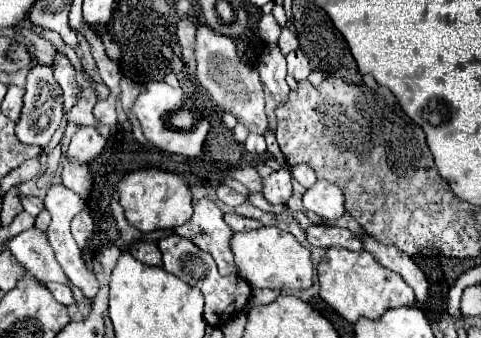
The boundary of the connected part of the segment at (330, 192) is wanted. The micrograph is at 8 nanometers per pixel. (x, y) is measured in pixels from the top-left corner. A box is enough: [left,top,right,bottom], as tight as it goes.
[303,180,345,222]

